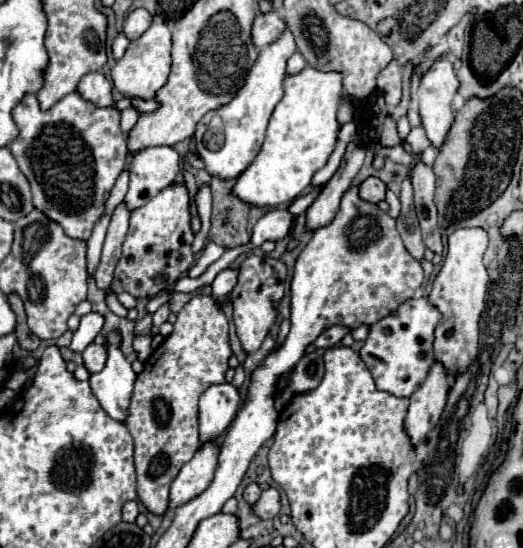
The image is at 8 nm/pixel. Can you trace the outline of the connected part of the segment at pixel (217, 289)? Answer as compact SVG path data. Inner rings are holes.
M230 267L216 275L210 287L212 287L212 299L216 301L218 307L222 307L224 303L230 303L230 293L236 285L236 279L238 279L238 269L230 269Z

